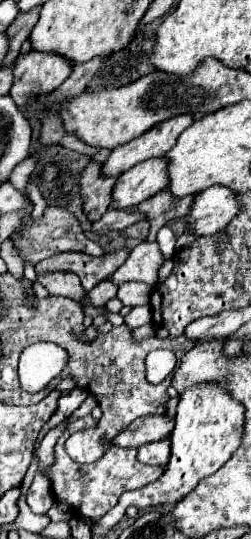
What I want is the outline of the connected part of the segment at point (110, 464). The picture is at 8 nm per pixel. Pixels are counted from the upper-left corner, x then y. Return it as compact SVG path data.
M85 415L81 419L75 419L71 423L67 423L65 431L61 433L57 445L55 445L55 465L51 467L49 471L49 479L51 479L51 485L53 485L53 493L59 501L67 501L73 509L75 515L81 515L81 517L87 517L91 521L99 521L109 509L113 509L119 501L119 497L125 493L125 491L133 491L133 489L139 489L139 487L145 487L147 483L153 483L155 479L161 477L163 469L161 467L149 467L149 465L143 465L137 461L137 449L129 447L129 449L123 449L123 447L117 447L117 445L111 445L111 449L107 449L105 457L91 463L91 465L81 465L81 463L75 463L71 461L71 457L67 455L65 451L65 441L71 433L75 431L81 431L81 429L89 429L89 427L95 427L97 421L91 417L91 415Z

